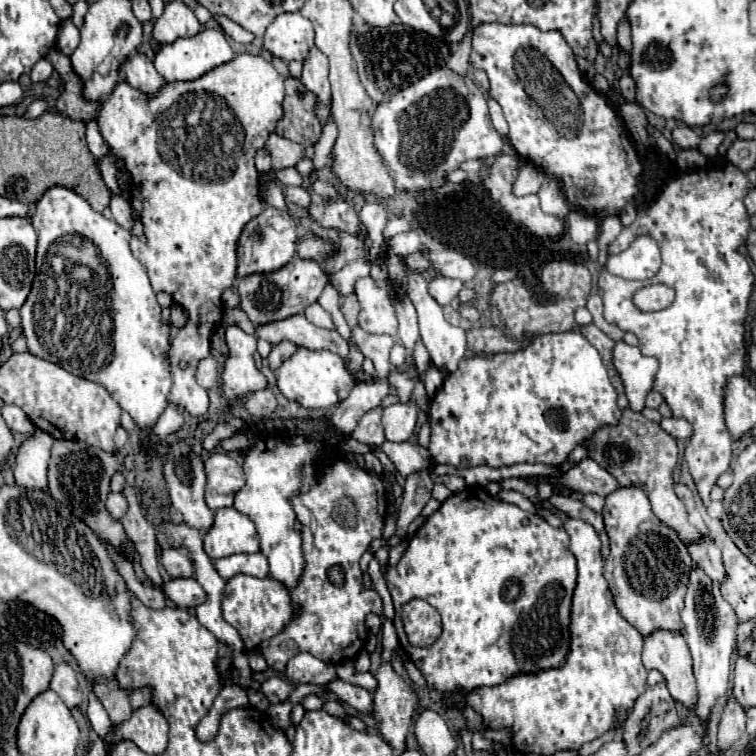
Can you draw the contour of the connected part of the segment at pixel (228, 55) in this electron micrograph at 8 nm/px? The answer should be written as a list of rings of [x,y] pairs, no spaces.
[[[205,27],[201,33],[187,37],[187,39],[177,39],[171,45],[163,45],[159,53],[155,53],[155,69],[161,73],[165,81],[193,81],[201,77],[203,73],[211,71],[213,67],[231,61],[233,59],[233,49],[221,29],[215,27]]]

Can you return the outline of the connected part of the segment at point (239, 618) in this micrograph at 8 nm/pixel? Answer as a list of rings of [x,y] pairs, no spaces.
[[[235,575],[227,581],[227,587],[223,591],[223,619],[241,633],[249,651],[257,649],[261,641],[267,641],[269,637],[277,635],[291,621],[291,617],[291,597],[283,583],[271,577],[257,579],[249,575]]]

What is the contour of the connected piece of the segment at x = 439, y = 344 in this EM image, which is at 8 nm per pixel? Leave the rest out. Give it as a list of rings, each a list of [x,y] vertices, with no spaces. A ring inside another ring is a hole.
[[[409,269],[409,287],[415,287],[415,297],[411,297],[415,309],[417,309],[417,315],[419,315],[419,329],[421,329],[421,341],[425,343],[429,355],[431,355],[431,361],[433,365],[445,369],[447,373],[453,373],[459,365],[459,361],[463,359],[465,351],[467,351],[467,341],[465,341],[465,329],[461,327],[453,327],[447,323],[445,315],[443,315],[443,309],[437,305],[437,301],[429,295],[427,291],[427,281],[423,281],[423,277],[415,271]]]

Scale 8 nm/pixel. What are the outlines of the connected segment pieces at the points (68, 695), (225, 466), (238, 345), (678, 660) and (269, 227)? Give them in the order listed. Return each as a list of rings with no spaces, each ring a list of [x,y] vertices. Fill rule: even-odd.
[[[67,663],[55,665],[55,673],[53,673],[53,679],[51,679],[51,689],[63,699],[63,703],[69,709],[79,707],[81,691],[79,691],[79,685],[77,685],[75,671]]]
[[[215,453],[205,461],[207,489],[205,501],[211,511],[233,507],[235,493],[245,485],[241,465],[227,453]]]
[[[239,325],[225,327],[225,339],[229,347],[229,357],[223,365],[221,393],[229,397],[243,397],[251,391],[263,389],[267,379],[253,363],[253,353],[257,351],[257,339],[247,335]]]
[[[655,631],[649,637],[643,639],[643,665],[651,671],[657,669],[663,673],[671,697],[681,703],[685,709],[693,709],[697,705],[697,687],[695,687],[695,677],[693,677],[693,661],[689,657],[689,647],[685,643],[685,637],[681,633],[671,633],[671,631]]]
[[[267,207],[261,215],[253,217],[241,231],[237,243],[237,277],[247,277],[253,273],[273,273],[287,265],[297,253],[297,223],[285,213],[275,207]]]

